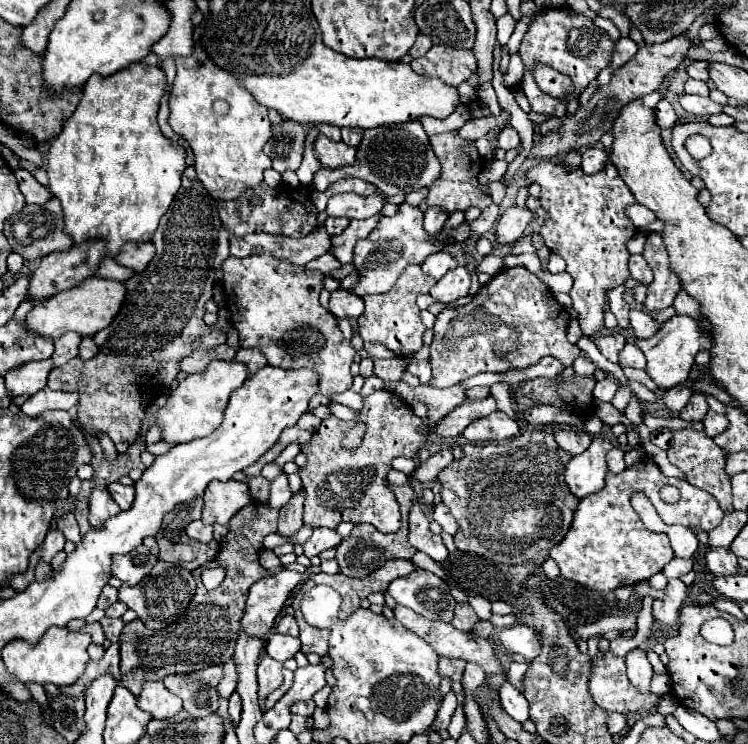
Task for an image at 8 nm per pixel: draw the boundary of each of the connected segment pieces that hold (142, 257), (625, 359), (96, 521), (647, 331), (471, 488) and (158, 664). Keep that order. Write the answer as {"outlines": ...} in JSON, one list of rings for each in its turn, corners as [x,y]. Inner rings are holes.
{"outlines":[[[[126,243],[120,253],[114,257],[116,263],[130,267],[134,271],[144,271],[148,263],[154,257],[154,245],[152,243]]],[[[626,343],[624,349],[620,351],[618,357],[618,365],[620,367],[634,367],[634,369],[644,369],[646,361],[644,361],[644,353],[640,353],[640,347],[634,343]]],[[[102,485],[94,487],[88,497],[88,523],[92,527],[100,527],[102,521],[114,517],[116,513],[120,513],[120,507],[114,503],[108,489]]],[[[630,311],[630,325],[638,339],[648,339],[656,335],[660,329],[660,325],[648,313],[642,313],[642,311]]],[[[526,429],[502,443],[464,445],[464,457],[452,461],[438,475],[438,481],[442,483],[442,501],[458,521],[454,545],[460,551],[476,553],[496,563],[518,565],[534,561],[540,567],[550,549],[562,539],[562,535],[568,533],[578,507],[578,499],[568,493],[564,481],[564,469],[568,461],[568,453],[564,453],[564,449],[556,445],[552,433],[544,429]]],[[[250,501],[230,519],[228,533],[220,543],[218,555],[212,561],[208,561],[208,565],[202,567],[210,569],[222,565],[228,569],[228,575],[218,589],[206,591],[200,581],[202,569],[196,569],[192,571],[198,585],[194,599],[190,601],[188,611],[176,623],[168,625],[162,631],[148,629],[140,619],[134,619],[124,625],[120,635],[120,675],[122,675],[120,683],[128,691],[138,695],[142,685],[148,681],[162,681],[166,675],[172,673],[202,671],[210,665],[224,665],[226,661],[232,659],[234,647],[230,645],[236,641],[240,633],[240,619],[244,615],[244,603],[250,585],[282,571],[282,569],[266,571],[262,567],[260,575],[260,563],[258,563],[258,551],[262,549],[264,537],[276,531],[278,531],[278,511],[272,509],[268,503]]]]}

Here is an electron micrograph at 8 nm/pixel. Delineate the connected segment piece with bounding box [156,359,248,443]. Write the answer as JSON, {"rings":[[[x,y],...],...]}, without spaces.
{"rings":[[[218,359],[212,361],[206,371],[188,375],[182,381],[178,381],[178,385],[170,391],[168,403],[156,413],[158,425],[164,429],[162,439],[168,443],[186,443],[212,433],[222,423],[230,393],[238,389],[246,377],[248,377],[248,369],[244,363]]]}

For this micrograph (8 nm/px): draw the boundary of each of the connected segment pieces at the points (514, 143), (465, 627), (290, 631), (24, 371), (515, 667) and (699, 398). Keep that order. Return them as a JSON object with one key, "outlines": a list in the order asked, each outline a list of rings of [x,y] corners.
{"outlines":[[[[512,127],[502,129],[502,133],[500,133],[500,137],[498,137],[498,149],[502,149],[502,151],[510,151],[510,149],[516,149],[518,145],[520,145],[518,131],[512,129]]],[[[456,603],[456,609],[454,609],[454,619],[452,619],[452,625],[464,633],[470,633],[472,627],[480,621],[480,617],[474,613],[474,609],[468,605],[468,603]]],[[[284,615],[284,617],[280,619],[280,623],[276,625],[276,631],[278,631],[278,633],[284,633],[284,635],[298,637],[298,625],[296,625],[296,619],[290,617],[290,615]]],[[[52,359],[22,363],[22,365],[18,365],[18,369],[12,369],[6,373],[6,387],[14,395],[22,395],[22,393],[34,395],[36,391],[46,387],[48,373],[52,369],[54,369]]],[[[512,663],[507,671],[507,680],[510,684],[522,692],[522,677],[525,675],[528,665],[525,663]]],[[[694,393],[692,401],[680,413],[680,419],[684,419],[684,421],[702,421],[704,415],[706,415],[706,411],[708,411],[708,403],[706,403],[704,395]]]]}

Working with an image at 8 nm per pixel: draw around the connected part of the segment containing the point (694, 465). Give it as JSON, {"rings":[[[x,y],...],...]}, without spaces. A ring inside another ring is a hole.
{"rings":[[[694,429],[672,431],[672,447],[668,449],[668,459],[688,477],[690,485],[714,495],[724,511],[732,509],[730,479],[724,473],[724,461],[726,461],[724,451],[720,451],[720,447],[704,431],[694,431]]]}

